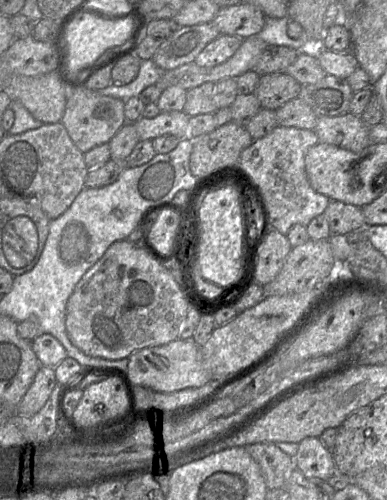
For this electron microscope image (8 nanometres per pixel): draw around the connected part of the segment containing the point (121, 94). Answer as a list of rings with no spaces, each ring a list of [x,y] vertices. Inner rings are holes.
[[[152,59],[140,61],[139,73],[132,82],[126,85],[111,84],[104,89],[97,90],[97,92],[104,96],[127,100],[132,97],[139,97],[147,87],[160,83],[163,73],[168,70],[159,68]]]

